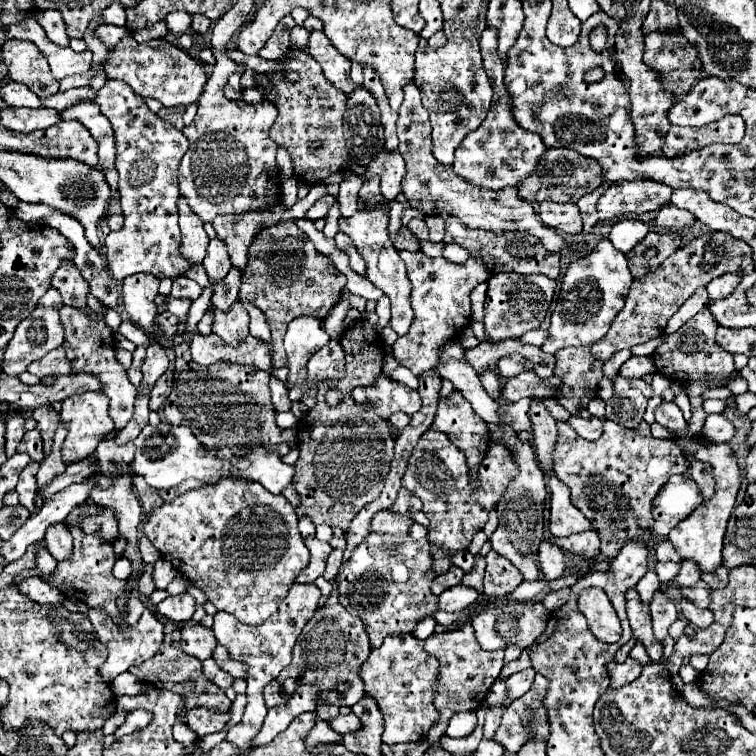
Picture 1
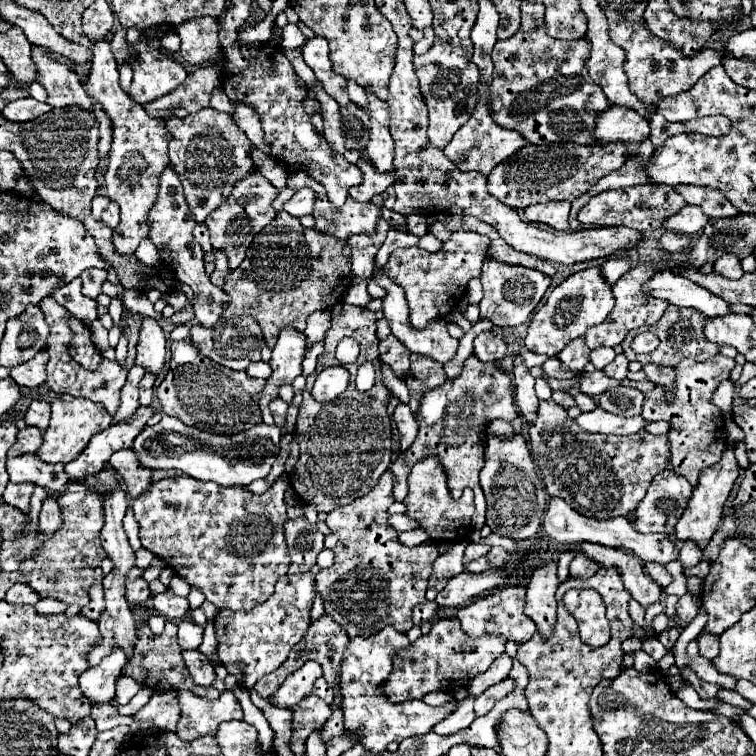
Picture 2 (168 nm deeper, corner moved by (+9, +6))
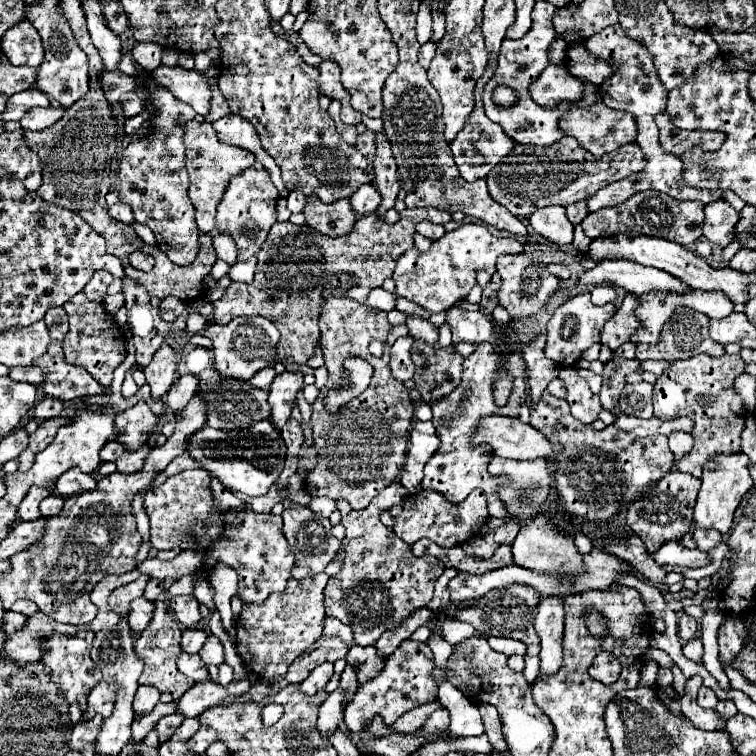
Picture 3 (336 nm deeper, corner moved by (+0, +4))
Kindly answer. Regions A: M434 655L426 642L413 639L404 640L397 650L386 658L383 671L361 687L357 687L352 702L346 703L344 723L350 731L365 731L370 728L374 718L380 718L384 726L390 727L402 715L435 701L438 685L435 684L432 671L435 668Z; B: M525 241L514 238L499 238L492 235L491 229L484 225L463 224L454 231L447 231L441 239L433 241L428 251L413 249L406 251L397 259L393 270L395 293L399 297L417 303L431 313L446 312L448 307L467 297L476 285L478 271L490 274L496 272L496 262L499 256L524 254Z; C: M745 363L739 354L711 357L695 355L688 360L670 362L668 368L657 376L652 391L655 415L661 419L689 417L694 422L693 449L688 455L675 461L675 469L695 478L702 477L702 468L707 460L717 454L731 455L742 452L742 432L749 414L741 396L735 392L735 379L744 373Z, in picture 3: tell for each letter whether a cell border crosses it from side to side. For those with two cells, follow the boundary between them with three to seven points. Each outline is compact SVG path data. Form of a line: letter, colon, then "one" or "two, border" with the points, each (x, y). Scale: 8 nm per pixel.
A: one
B: one
C: one

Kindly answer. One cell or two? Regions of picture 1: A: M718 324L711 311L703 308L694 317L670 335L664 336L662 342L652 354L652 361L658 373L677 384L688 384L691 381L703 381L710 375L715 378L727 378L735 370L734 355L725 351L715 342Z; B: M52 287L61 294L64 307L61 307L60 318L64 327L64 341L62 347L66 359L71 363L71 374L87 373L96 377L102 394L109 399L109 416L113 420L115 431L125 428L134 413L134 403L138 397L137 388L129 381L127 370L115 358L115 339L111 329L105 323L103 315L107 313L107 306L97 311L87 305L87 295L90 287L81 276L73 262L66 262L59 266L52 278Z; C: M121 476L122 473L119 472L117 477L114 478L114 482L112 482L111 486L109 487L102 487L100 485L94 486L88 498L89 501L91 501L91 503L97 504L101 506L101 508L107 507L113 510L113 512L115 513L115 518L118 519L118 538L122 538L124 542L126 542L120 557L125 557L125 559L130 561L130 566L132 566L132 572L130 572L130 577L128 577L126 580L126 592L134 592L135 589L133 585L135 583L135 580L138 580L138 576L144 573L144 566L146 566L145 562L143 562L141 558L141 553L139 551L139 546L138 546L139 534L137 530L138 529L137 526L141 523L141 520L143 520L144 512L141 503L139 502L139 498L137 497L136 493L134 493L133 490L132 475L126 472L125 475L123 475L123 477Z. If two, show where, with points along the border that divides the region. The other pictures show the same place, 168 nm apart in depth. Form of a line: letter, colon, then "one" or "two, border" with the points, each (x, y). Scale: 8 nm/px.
A: one
B: two, border (64, 306), (74, 306), (95, 319), (102, 318)
C: one

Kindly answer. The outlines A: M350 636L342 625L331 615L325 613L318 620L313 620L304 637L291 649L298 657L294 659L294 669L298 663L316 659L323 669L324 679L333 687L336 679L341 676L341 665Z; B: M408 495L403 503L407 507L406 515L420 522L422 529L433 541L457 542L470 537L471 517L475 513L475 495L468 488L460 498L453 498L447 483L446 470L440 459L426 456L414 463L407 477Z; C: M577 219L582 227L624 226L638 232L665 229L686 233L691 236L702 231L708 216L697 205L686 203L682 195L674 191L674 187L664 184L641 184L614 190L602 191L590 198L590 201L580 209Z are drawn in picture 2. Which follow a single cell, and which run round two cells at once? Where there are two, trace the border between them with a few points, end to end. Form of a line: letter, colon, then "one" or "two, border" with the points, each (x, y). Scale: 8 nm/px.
A: one
B: one
C: two, border (687, 204), (673, 214), (670, 214), (661, 223), (661, 228)

